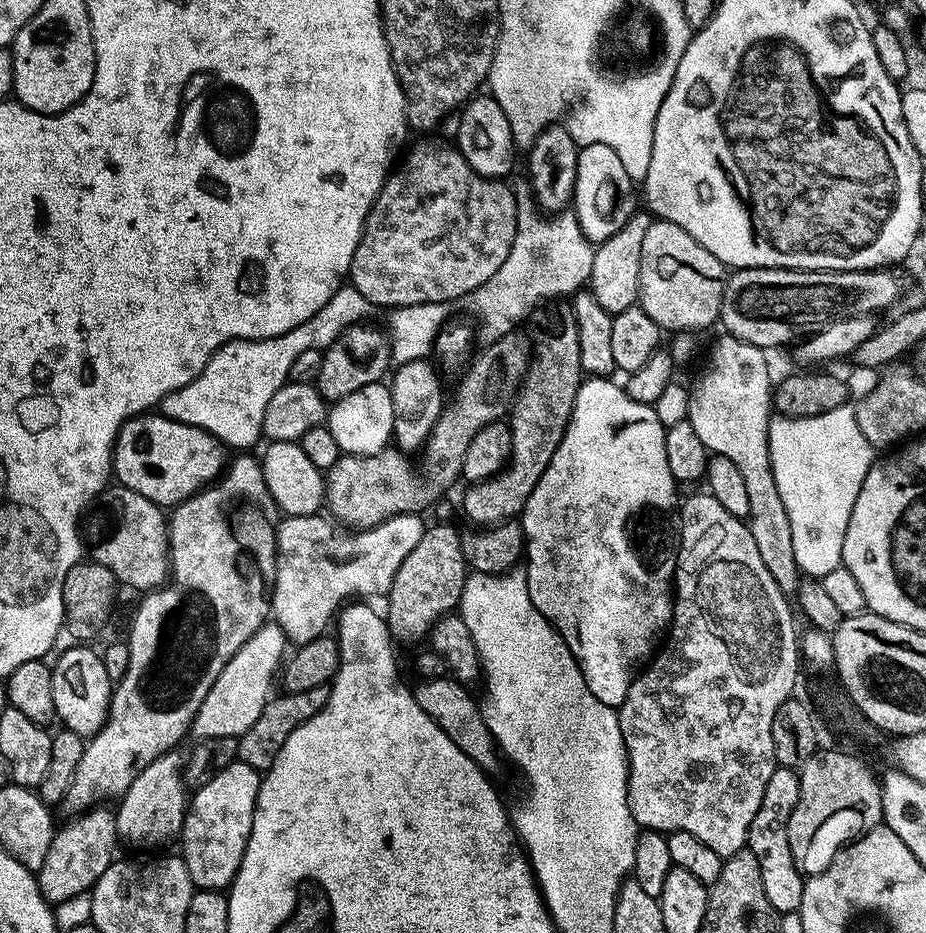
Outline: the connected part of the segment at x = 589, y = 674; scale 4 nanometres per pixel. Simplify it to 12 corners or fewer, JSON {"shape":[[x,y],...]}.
{"shape":[[581,383],[528,593],[619,709],[672,623],[666,427]]}

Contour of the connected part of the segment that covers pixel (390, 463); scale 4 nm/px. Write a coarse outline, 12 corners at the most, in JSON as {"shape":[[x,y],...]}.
{"shape":[[513,330],[481,347],[417,470],[389,446],[341,455],[324,504],[357,530],[423,513],[471,439],[503,421],[530,367]]}

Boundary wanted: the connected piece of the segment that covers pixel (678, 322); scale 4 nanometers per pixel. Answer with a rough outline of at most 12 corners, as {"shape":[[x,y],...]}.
{"shape":[[682,226],[642,241],[638,306],[662,330],[719,321],[726,265]]}

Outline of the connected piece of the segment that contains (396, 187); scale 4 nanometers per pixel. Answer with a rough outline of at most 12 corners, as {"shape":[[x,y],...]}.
{"shape":[[416,144],[380,187],[351,287],[383,310],[483,289],[503,179]]}

